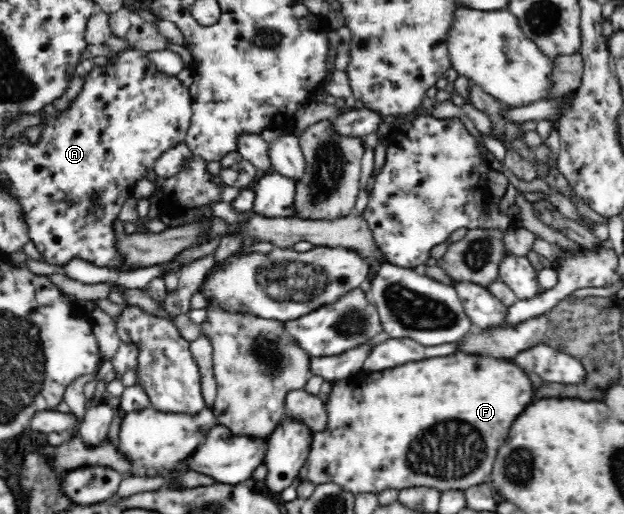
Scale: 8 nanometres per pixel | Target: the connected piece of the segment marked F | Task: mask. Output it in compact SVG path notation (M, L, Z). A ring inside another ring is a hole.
M456 352L450 358L410 361L406 363L406 366L385 368L373 373L358 372L353 376L348 376L333 383L330 399L325 405L326 411L328 411L328 428L326 428L326 432L314 432L312 450L308 454L305 466L301 468L298 474L299 478L300 480L310 479L316 484L333 480L340 487L346 488L346 490L355 495L361 492L378 494L387 486L398 488L399 490L410 487L430 487L438 489L442 493L448 489L466 490L474 486L474 484L489 482L486 480L486 476L492 472L492 466L494 466L494 460L496 460L496 452L504 446L504 442L508 438L508 432L510 432L514 420L520 416L520 412L524 412L524 408L528 408L528 404L532 404L536 400L534 394L536 394L536 388L534 388L530 376L520 366L516 366L516 362L504 360L504 358L492 358L488 354Z

